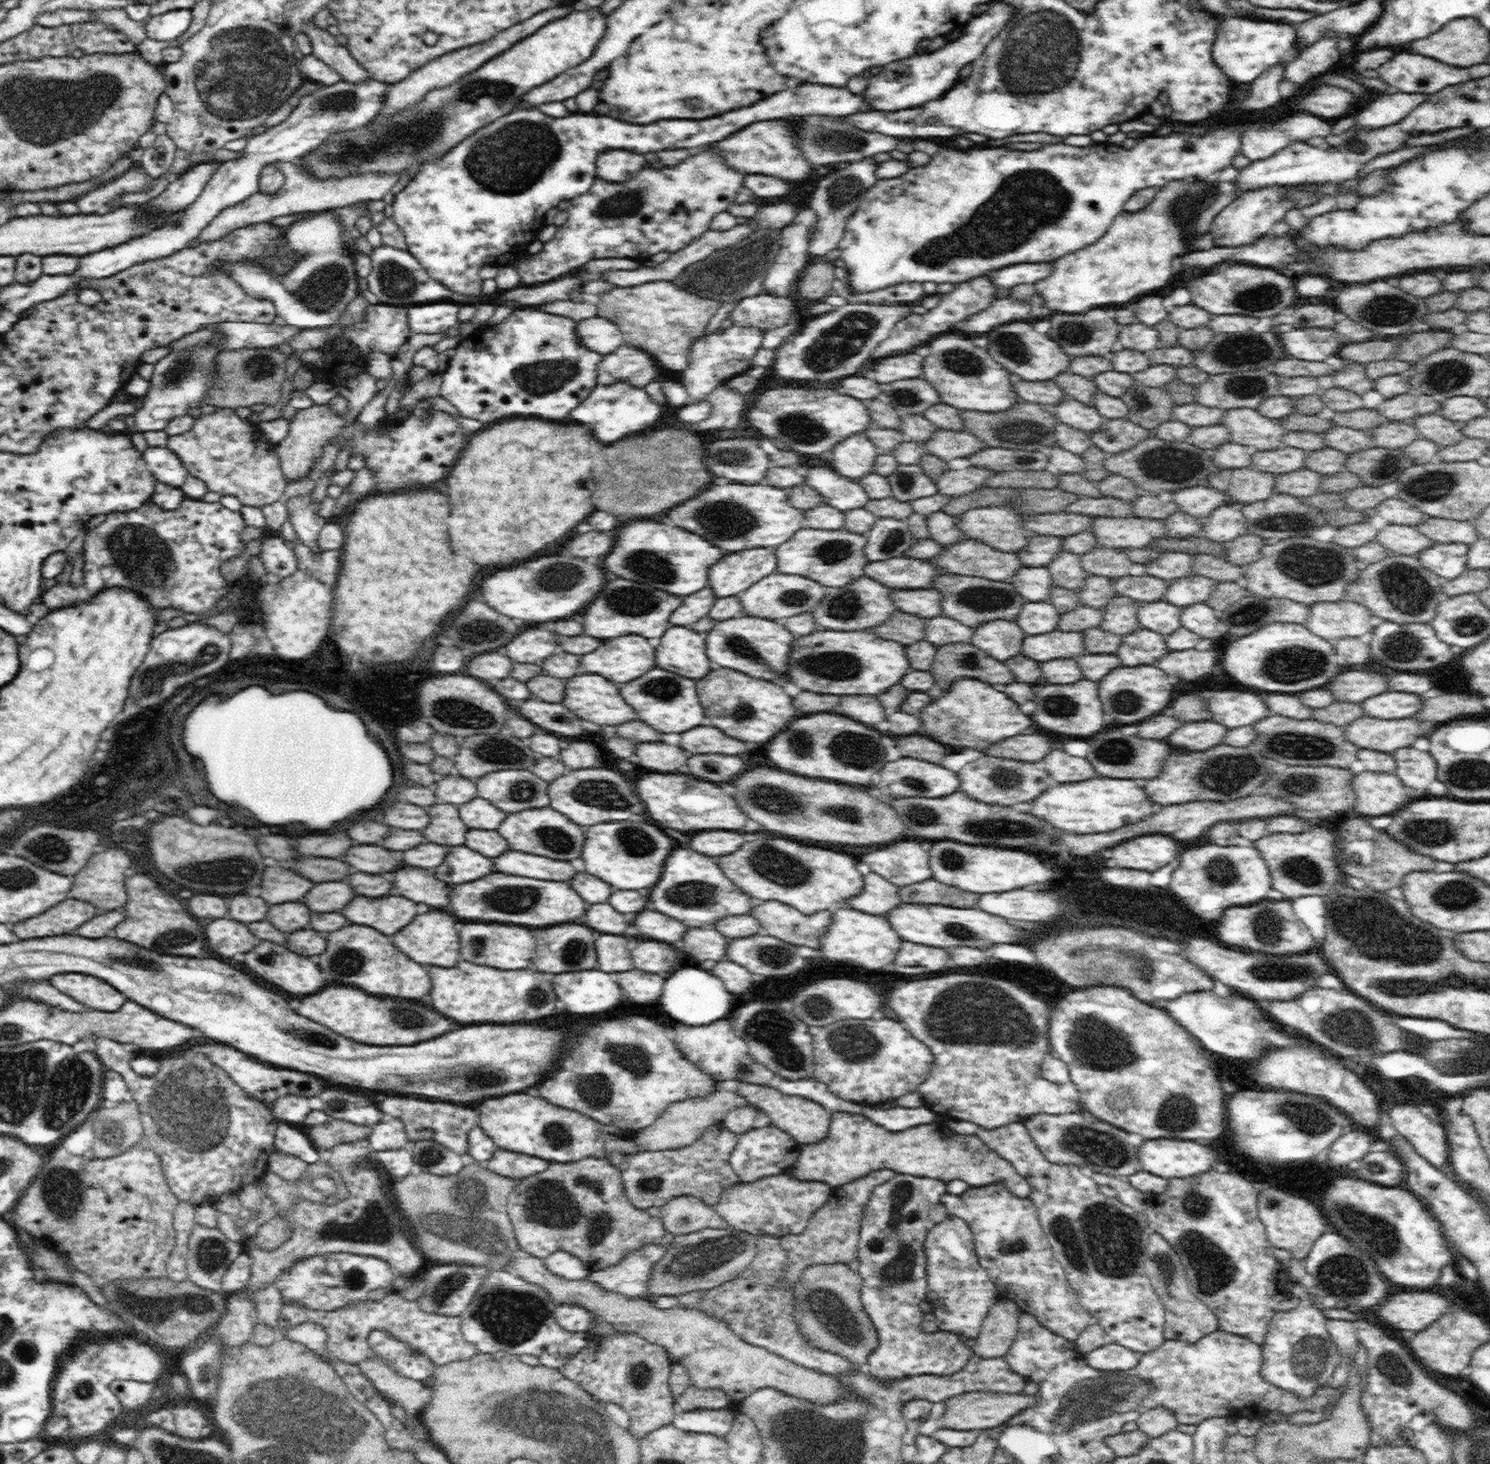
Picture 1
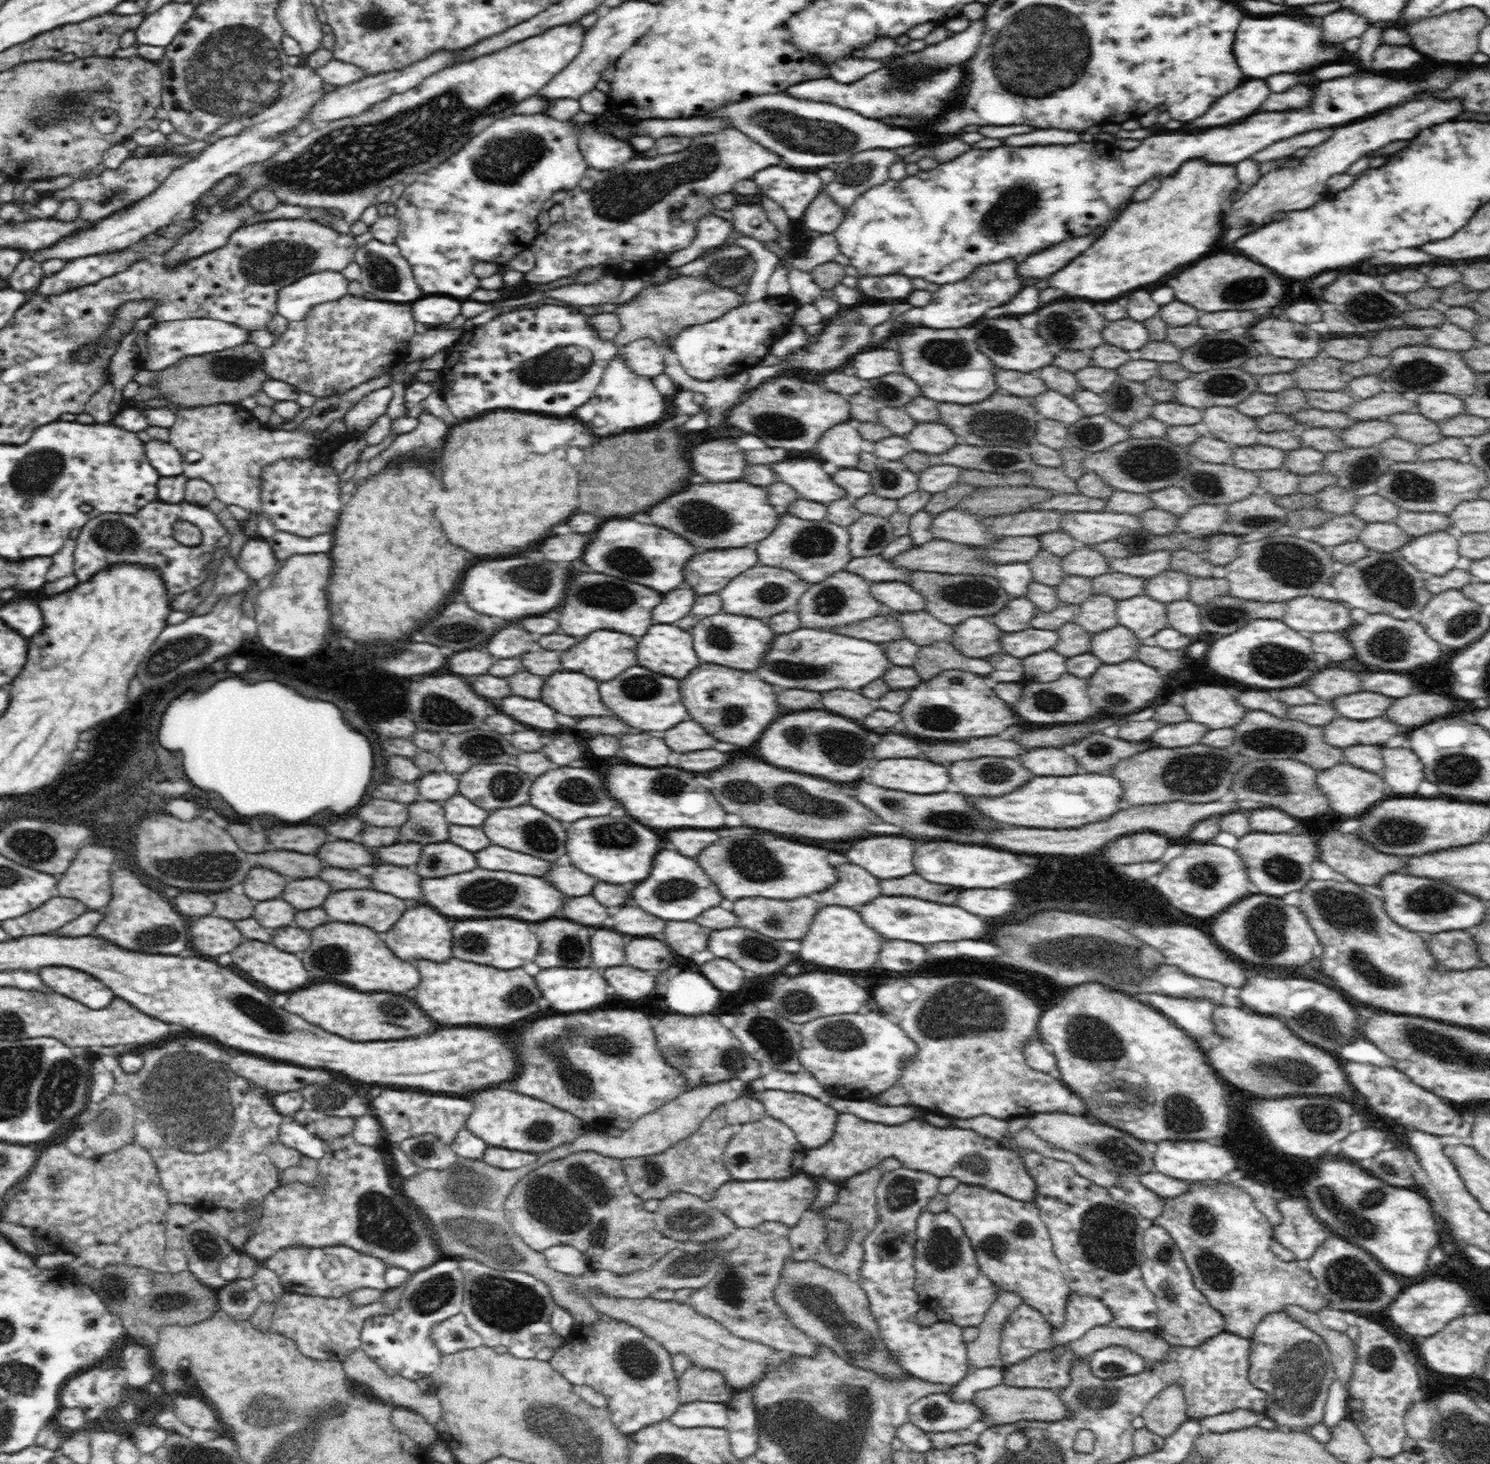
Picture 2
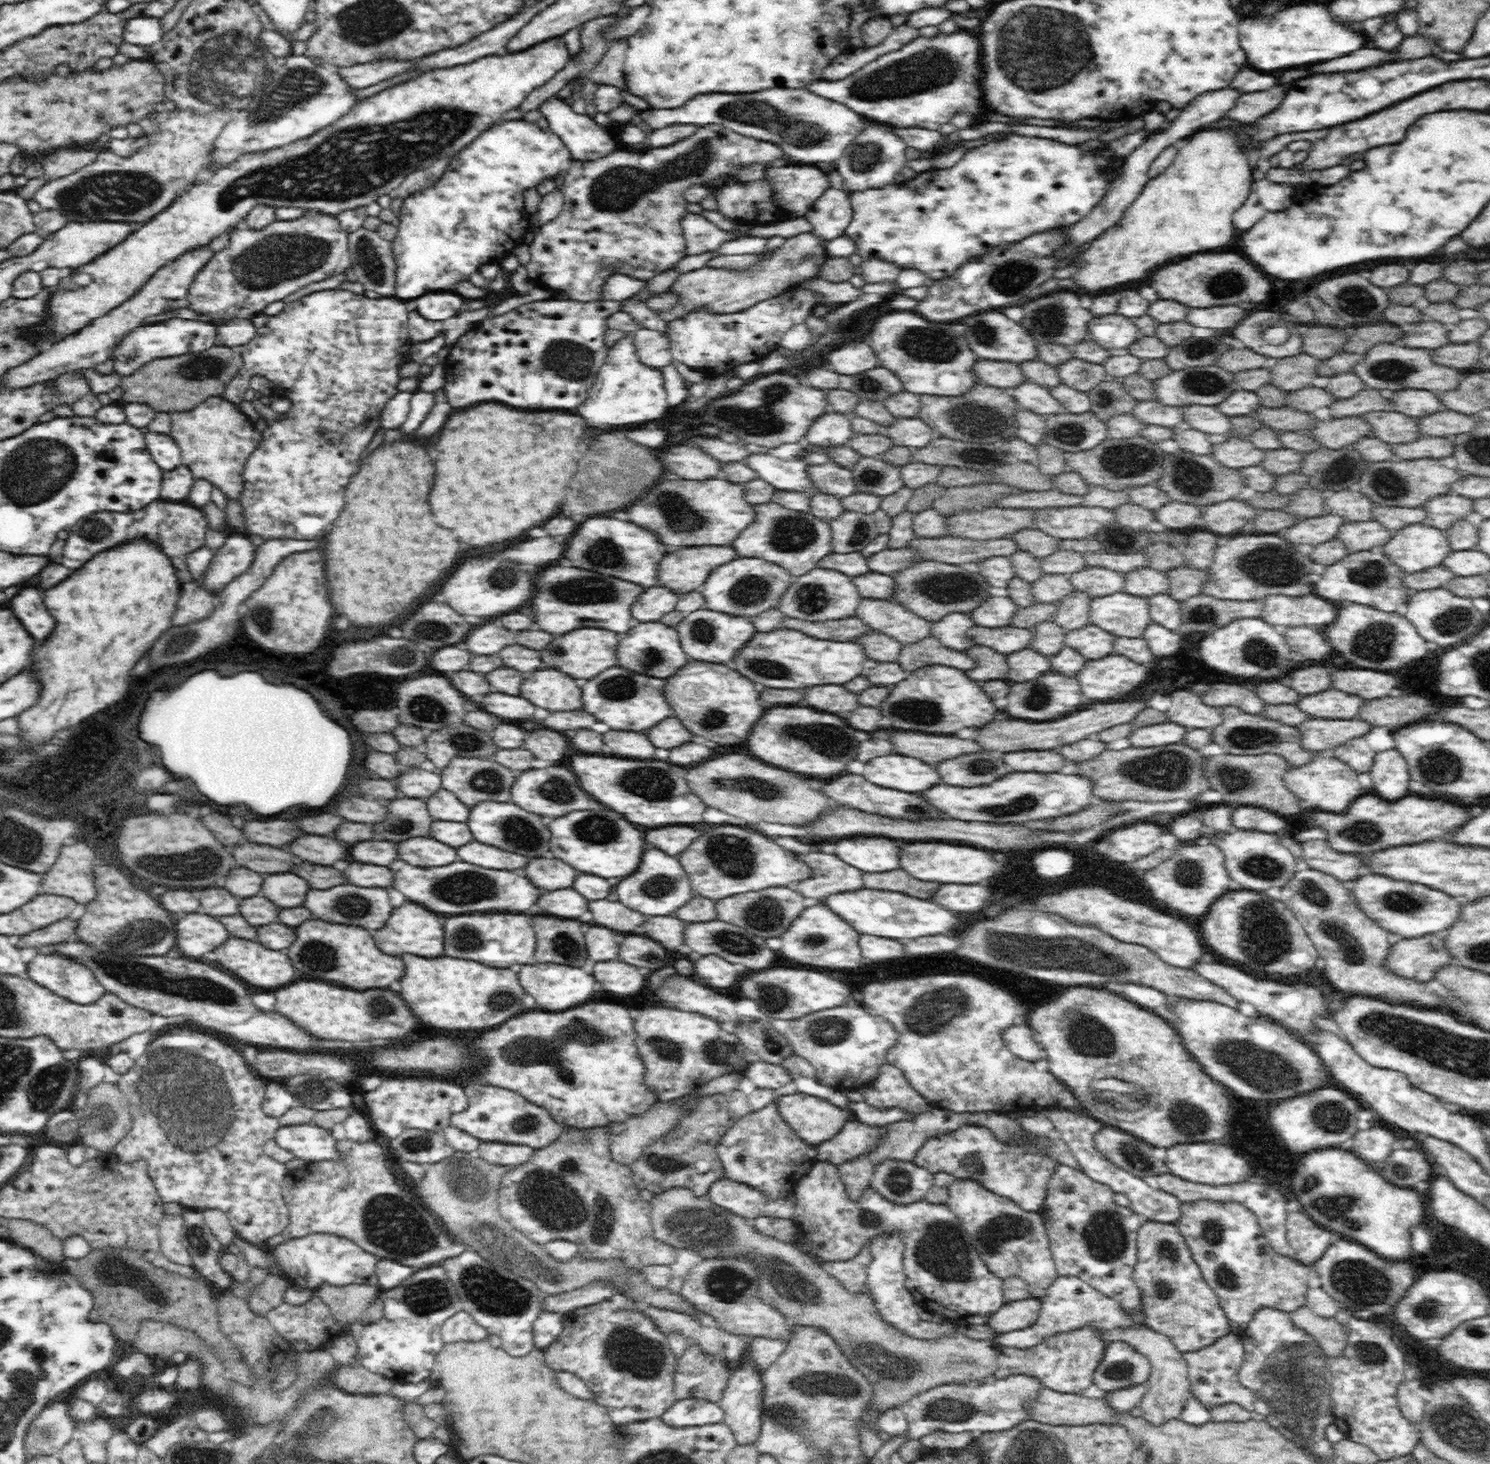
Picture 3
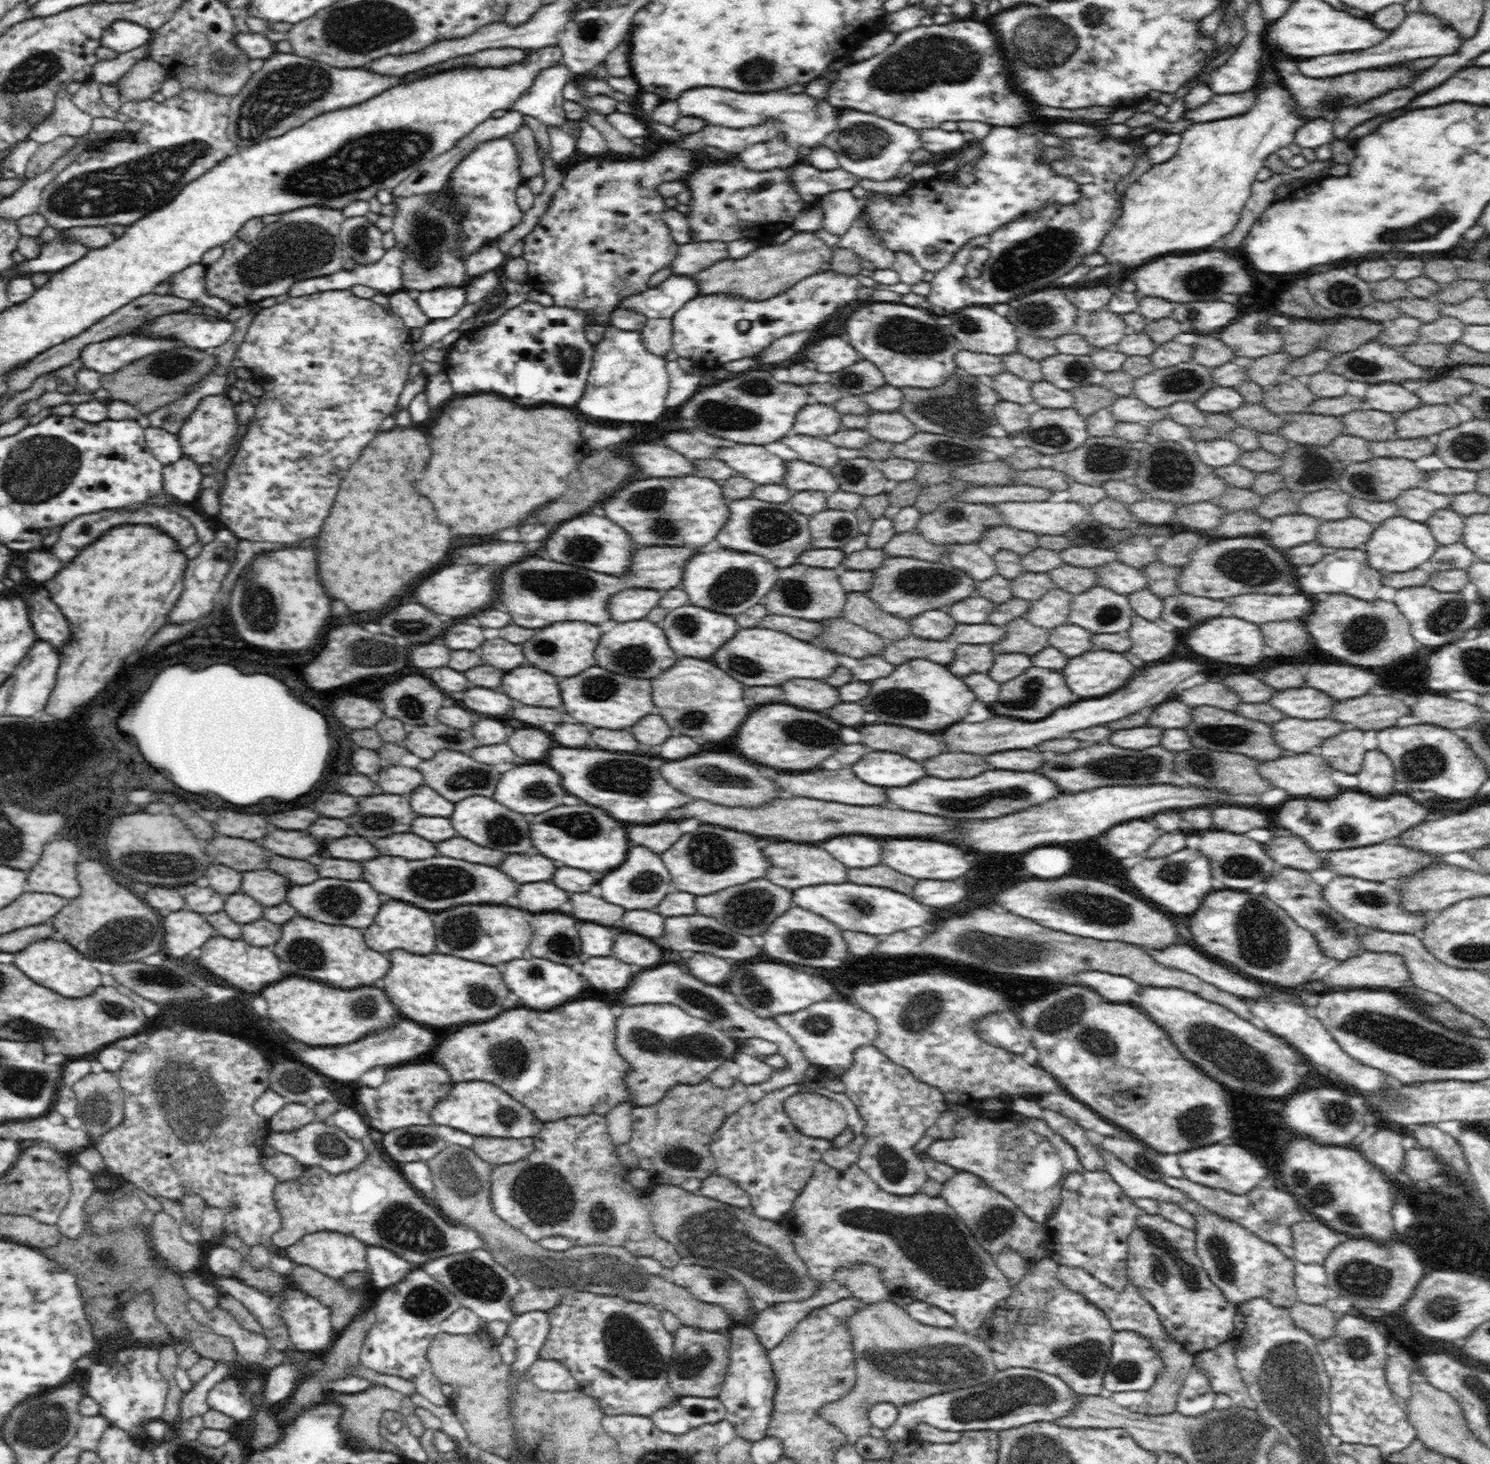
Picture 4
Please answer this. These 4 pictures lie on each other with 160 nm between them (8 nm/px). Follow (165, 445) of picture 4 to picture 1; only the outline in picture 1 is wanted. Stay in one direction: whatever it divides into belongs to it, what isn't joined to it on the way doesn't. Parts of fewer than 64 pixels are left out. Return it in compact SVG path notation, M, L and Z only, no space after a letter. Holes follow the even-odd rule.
M148 447L144 450L142 459L157 483L162 482L162 484L172 486L172 488L180 488L188 478L186 468L178 460L178 456L172 454L168 448Z

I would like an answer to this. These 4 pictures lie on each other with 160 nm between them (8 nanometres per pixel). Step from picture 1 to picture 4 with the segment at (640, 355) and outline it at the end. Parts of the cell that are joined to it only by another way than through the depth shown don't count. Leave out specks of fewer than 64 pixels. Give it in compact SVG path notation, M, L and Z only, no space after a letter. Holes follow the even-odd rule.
M647 319L641 333L641 343L652 355L660 358L673 349L671 319Z

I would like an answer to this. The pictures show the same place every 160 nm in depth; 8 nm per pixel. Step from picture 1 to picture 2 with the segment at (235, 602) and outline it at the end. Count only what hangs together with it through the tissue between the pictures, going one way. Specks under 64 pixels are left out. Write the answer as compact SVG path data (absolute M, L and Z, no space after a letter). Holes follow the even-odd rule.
M186 500L180 504L152 501L135 514L100 514L86 523L76 538L76 576L88 582L98 572L110 570L112 566L138 564L158 572L168 596L184 594L206 582L218 540L226 535L226 528L210 508L194 506ZM178 518L202 528L202 542L198 546L184 546L174 538L172 526Z

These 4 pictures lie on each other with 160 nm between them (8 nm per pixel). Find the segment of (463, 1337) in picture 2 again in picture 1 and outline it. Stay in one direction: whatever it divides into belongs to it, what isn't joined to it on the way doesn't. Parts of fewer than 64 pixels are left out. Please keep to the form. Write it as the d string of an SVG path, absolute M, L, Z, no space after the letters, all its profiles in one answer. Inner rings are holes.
M396 1291L390 1292L390 1296L386 1295L382 1300L354 1302L334 1312L306 1310L295 1304L283 1304L278 1324L292 1326L306 1321L324 1326L328 1333L328 1342L326 1342L328 1351L346 1364L360 1365L366 1360L379 1360L388 1365L388 1361L368 1341L368 1336L372 1332L384 1332L387 1336L403 1343L410 1352L410 1356L424 1358L436 1368L443 1367L444 1364L470 1360L476 1354L475 1347L463 1339L460 1316L424 1311L418 1303L418 1298L406 1300Z

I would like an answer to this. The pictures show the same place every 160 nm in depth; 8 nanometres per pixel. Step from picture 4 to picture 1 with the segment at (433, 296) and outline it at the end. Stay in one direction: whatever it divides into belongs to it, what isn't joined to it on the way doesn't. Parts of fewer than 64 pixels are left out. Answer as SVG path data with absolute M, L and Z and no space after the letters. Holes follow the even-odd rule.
M428 304L408 308L408 324L414 334L442 334L458 324L456 304Z

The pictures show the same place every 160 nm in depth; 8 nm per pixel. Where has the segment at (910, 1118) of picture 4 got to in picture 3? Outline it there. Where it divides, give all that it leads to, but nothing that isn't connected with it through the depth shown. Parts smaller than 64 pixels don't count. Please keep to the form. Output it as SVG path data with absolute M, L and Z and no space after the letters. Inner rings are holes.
M884 1064L880 1073L881 1076L876 1081L859 1090L866 1103L878 1108L900 1107L918 1114L930 1110L927 1102L908 1085L901 1070ZM912 1161L882 1162L871 1178L871 1188L898 1206L924 1201L934 1185L934 1175Z

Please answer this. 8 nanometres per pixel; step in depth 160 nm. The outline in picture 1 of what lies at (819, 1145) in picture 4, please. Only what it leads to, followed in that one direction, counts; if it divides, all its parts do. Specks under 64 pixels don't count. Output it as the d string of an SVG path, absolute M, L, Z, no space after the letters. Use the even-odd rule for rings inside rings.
M775 1126L754 1128L744 1134L737 1135L739 1143L732 1150L732 1168L740 1176L740 1182L752 1183L770 1176L788 1172L795 1160L800 1145L787 1132Z

